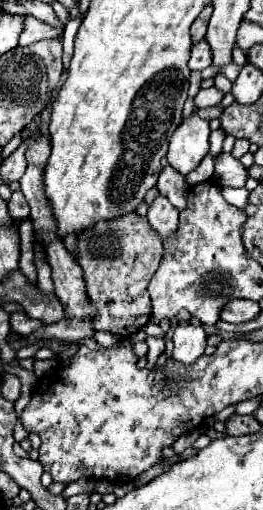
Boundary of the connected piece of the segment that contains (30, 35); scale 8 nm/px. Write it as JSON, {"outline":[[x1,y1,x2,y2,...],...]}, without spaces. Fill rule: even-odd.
{"outline":[[26,16,26,28,24,28,22,36,20,36,20,46,28,46,28,44,44,40,44,38,62,40,62,36,64,36,62,28,54,28,54,26,46,24,46,22,36,20,34,16]]}

